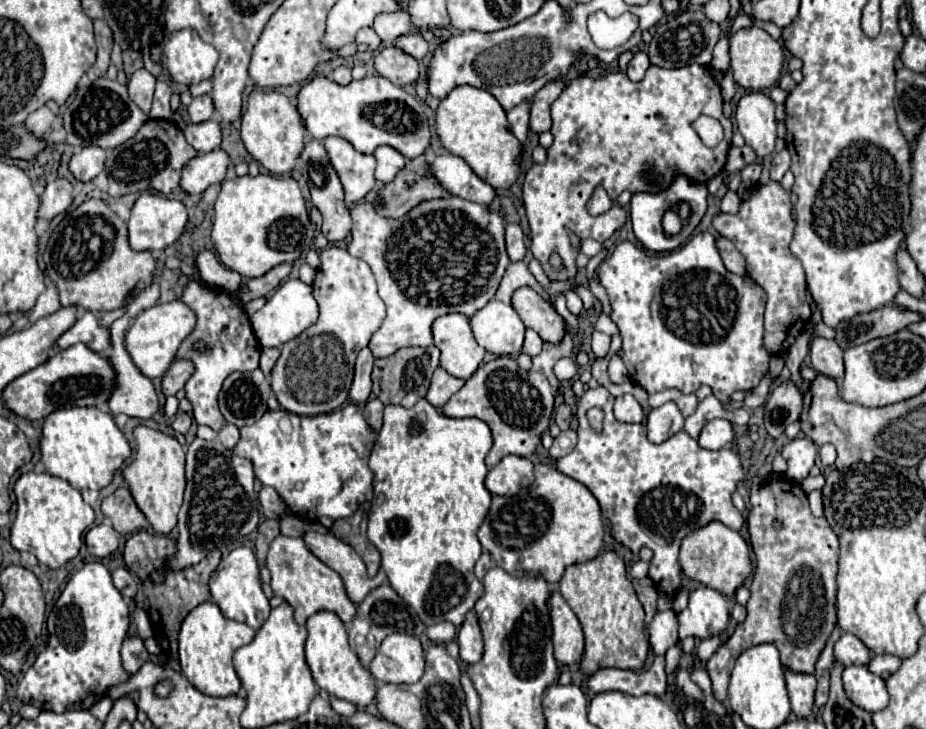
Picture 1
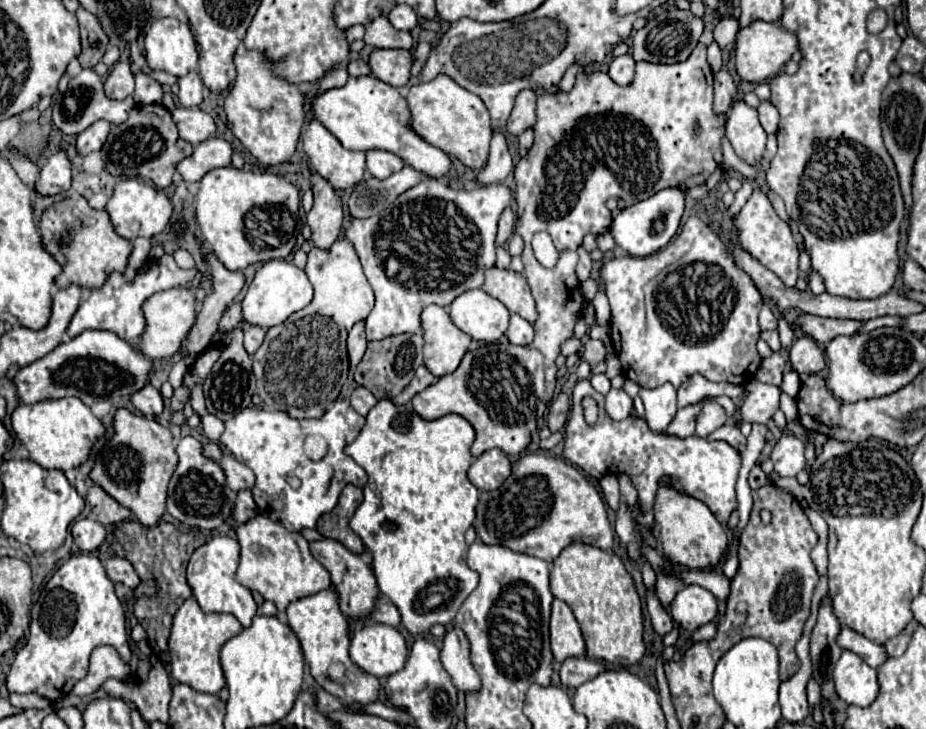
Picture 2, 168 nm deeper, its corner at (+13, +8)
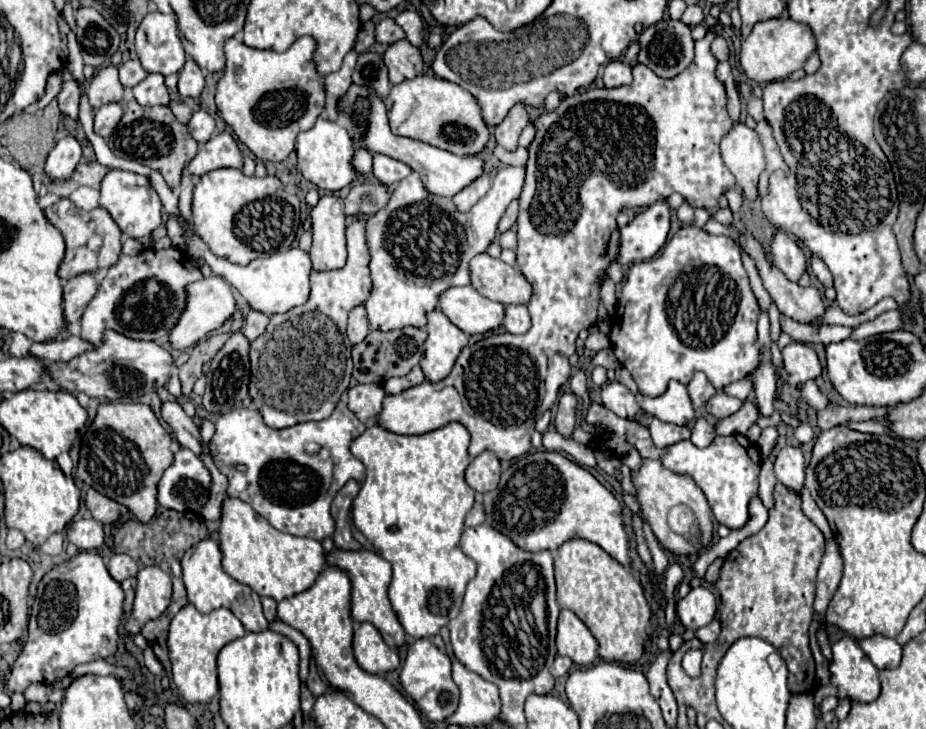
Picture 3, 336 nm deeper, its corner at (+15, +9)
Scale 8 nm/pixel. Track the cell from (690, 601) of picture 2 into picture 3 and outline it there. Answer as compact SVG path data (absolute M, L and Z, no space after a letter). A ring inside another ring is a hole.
M692 588L688 592L688 596L680 598L676 604L676 614L680 618L680 622L690 628L690 630L698 630L706 624L710 624L714 620L716 614L716 598L714 594L704 588Z

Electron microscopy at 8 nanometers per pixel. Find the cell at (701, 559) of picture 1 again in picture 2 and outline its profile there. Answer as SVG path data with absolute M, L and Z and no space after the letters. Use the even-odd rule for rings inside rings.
M672 475L662 477L658 483L658 491L656 491L656 499L654 499L654 521L660 529L658 539L664 547L664 555L672 563L684 565L688 569L698 569L698 567L712 569L726 555L728 537L726 537L722 525L718 523L718 519L714 517L714 513L702 501L698 501L686 493L678 493L678 489L674 487Z

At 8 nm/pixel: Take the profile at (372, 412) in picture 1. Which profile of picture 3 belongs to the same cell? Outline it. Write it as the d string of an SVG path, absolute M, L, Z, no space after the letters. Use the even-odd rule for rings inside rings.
M356 384L348 390L348 408L362 420L370 422L382 412L384 390L378 384Z

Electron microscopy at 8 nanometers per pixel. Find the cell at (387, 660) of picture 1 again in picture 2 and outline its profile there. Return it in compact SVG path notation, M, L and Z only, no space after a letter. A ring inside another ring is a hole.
M366 623L352 635L352 661L374 677L388 677L400 671L406 663L406 655L406 641L392 625Z

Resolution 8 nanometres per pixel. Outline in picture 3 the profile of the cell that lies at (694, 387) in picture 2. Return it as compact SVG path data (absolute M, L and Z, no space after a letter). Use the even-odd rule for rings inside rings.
M696 372L696 374L692 376L692 380L688 382L686 388L688 388L690 400L692 400L692 404L694 404L696 410L700 410L700 408L706 404L706 400L718 392L718 390L712 386L712 382L704 376L704 372Z

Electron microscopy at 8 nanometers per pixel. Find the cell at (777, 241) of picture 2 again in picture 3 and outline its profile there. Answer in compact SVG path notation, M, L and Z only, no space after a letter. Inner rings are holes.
M776 232L770 248L776 268L780 268L788 276L788 280L798 282L798 278L806 270L806 256L804 250L798 246L798 242L790 238L786 232Z

